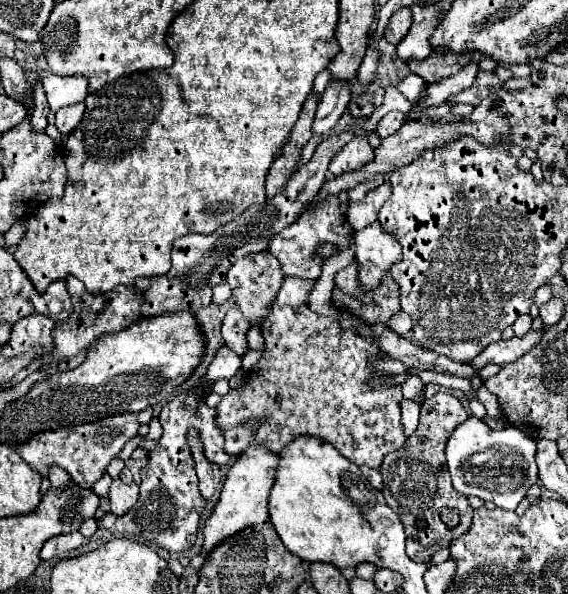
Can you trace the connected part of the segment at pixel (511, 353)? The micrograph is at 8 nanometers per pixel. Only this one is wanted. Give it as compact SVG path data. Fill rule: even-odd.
M541 327L541 329L531 329L527 335L523 337L513 337L513 339L507 339L507 341L497 341L497 343L491 343L489 347L485 347L485 351L481 351L473 361L471 365L475 369L481 369L489 363L497 363L497 365L503 365L503 363L511 363L515 359L519 359L521 355L529 353L531 347L535 347L543 335L547 333L549 327Z

